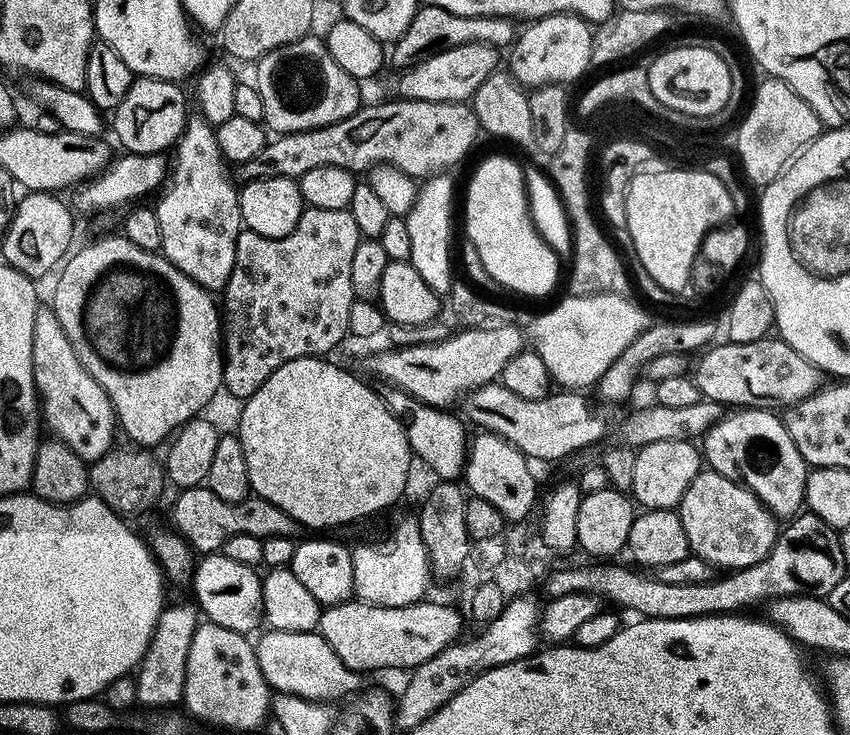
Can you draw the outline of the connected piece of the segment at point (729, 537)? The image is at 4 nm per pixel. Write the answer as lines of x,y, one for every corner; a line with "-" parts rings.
701,470
694,482
690,482
679,502
678,513
689,553
716,570
745,568
754,566
754,562
762,562
778,535
777,517
749,488
711,470

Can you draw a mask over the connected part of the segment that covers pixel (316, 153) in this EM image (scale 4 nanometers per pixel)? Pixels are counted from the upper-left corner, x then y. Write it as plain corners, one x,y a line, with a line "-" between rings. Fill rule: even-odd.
401,99
397,108
388,108
388,128
384,128
384,140
381,141
376,137
376,132
372,132
372,120
368,120
368,116
353,114
346,120
348,124
343,124
341,120
337,122
340,128
329,124
332,132
318,128
277,137
276,143
269,143
259,157
251,161
251,177
263,179
266,175
278,175
296,180
311,168
364,170
370,164
368,152
381,148
385,163
393,164
412,177
428,178
433,175
431,172
440,172
443,168
458,163
471,150
472,143
476,140
476,132
478,133
475,115
464,102
443,104
433,100
413,102

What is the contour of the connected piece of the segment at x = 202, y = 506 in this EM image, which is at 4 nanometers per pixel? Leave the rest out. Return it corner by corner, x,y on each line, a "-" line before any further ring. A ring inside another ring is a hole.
207,486
181,488
175,495
171,527
197,553
219,553
222,542
234,534
254,534
254,538
259,540
265,540
268,536
285,535
286,517
283,510
274,506
274,502
266,502
266,498
261,496
249,494
244,500
223,501

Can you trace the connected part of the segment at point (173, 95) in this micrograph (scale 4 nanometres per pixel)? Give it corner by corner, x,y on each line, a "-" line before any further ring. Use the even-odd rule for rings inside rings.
136,78
128,88
128,93
120,99
114,109
116,117
112,128
120,139
125,153
136,153
139,156
151,156
171,149
185,131
184,92
179,83
155,78

